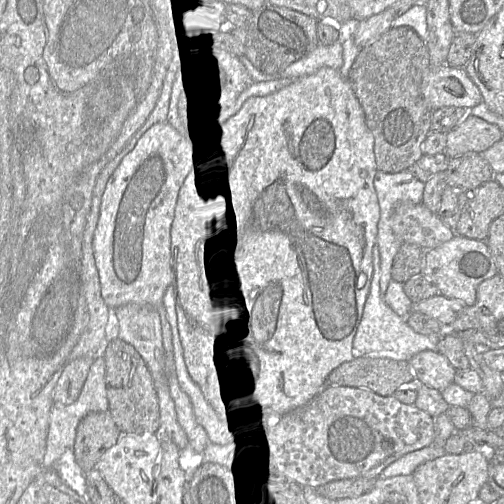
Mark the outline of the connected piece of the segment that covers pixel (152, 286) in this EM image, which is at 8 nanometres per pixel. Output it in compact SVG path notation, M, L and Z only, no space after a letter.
M167 121L158 122L139 138L109 178L100 201L93 236L93 254L102 297L111 311L128 304L163 305L165 291L174 278L170 230L175 206L183 177L197 150L187 137L185 128L174 128Z

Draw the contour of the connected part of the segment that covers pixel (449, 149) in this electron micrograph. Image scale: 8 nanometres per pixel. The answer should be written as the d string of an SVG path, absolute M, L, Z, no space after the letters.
M468 114L455 129L447 133L444 154L449 159L470 152L482 154L502 138L496 125Z

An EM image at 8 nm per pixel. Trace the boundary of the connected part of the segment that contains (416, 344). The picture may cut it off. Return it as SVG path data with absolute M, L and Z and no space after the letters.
M377 243L372 249L373 273L369 293L364 305L362 317L353 339L353 356L384 357L399 361L409 361L422 351L438 351L441 336L426 336L416 333L385 302L380 292L380 253Z

